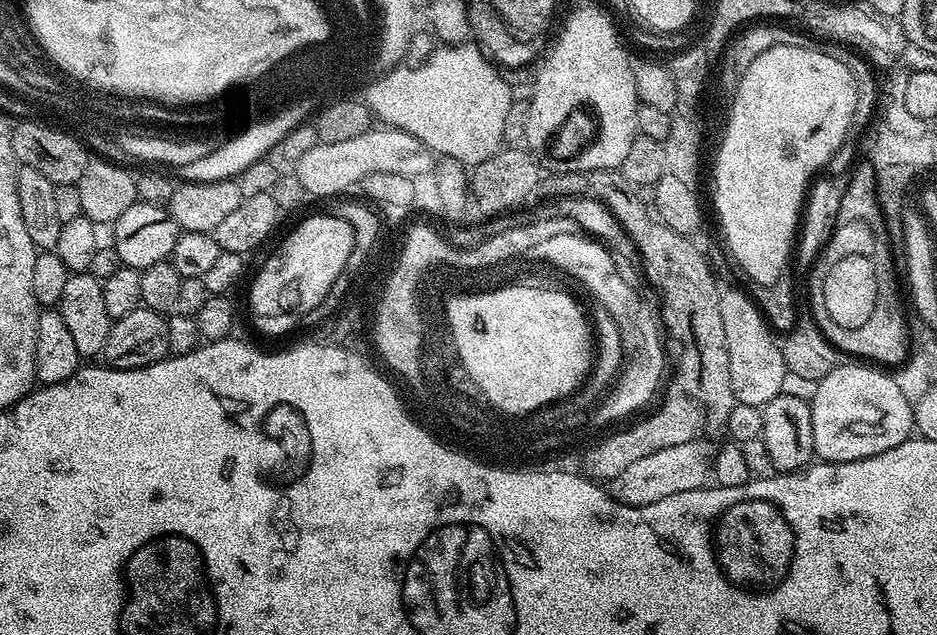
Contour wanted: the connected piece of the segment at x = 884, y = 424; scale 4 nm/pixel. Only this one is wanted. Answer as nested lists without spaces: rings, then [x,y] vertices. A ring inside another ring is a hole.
[[[844,362],[816,385],[816,393],[810,401],[812,405],[812,425],[814,426],[815,455],[821,461],[841,464],[851,460],[870,458],[882,454],[902,442],[906,442],[914,432],[914,404],[907,400],[895,384],[891,375],[876,366],[864,362]]]

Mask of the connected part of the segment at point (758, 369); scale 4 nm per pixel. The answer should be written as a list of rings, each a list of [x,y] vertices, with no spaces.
[[[723,289],[719,298],[719,317],[726,333],[727,353],[730,355],[730,382],[737,403],[762,408],[781,395],[782,379],[787,372],[785,358],[778,340],[759,305],[742,292]]]

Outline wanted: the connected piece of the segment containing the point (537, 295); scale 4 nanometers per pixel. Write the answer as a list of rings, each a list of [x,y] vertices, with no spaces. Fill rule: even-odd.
[[[541,286],[534,290],[524,288],[511,289],[509,292],[496,291],[495,294],[482,294],[477,290],[471,298],[455,299],[452,303],[452,324],[456,324],[456,340],[460,340],[460,352],[464,352],[464,360],[468,360],[468,368],[473,369],[473,375],[484,385],[492,399],[498,401],[499,408],[510,406],[510,409],[518,409],[521,414],[534,412],[534,405],[540,404],[540,400],[549,400],[551,396],[560,396],[560,392],[568,392],[576,380],[580,380],[580,372],[584,372],[584,364],[588,364],[594,358],[594,340],[588,337],[590,332],[590,320],[584,312],[564,292],[555,292],[552,288]]]

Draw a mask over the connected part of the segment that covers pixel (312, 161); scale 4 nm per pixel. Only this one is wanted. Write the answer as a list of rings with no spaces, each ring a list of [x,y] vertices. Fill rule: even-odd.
[[[374,126],[354,138],[343,139],[342,142],[316,143],[293,165],[292,172],[308,194],[316,198],[332,196],[354,184],[359,185],[372,173],[394,173],[419,178],[427,173],[429,175],[433,168],[433,153],[420,139],[399,128]]]

